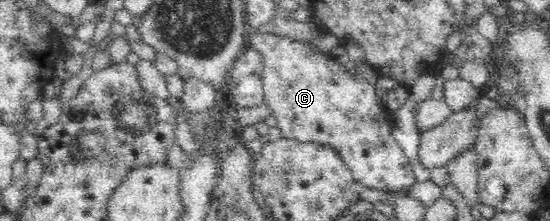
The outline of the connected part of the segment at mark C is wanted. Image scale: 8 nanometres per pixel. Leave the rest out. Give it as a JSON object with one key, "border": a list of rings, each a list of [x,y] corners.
{"border":[[[250,31],[250,47],[258,49],[264,55],[264,93],[265,102],[271,108],[271,114],[278,121],[277,127],[282,137],[302,141],[320,141],[333,145],[342,160],[349,164],[352,174],[363,186],[393,193],[402,193],[418,182],[414,170],[404,151],[391,133],[390,112],[380,105],[376,86],[368,84],[362,77],[346,71],[344,65],[336,63],[329,53],[310,49],[305,43],[289,37],[270,33],[256,34]]]}

